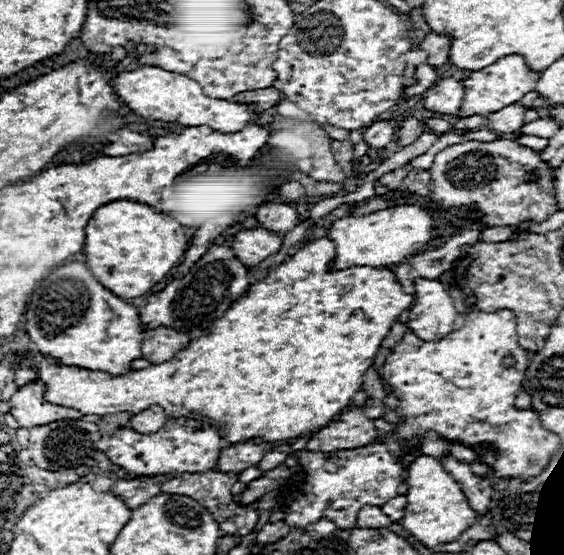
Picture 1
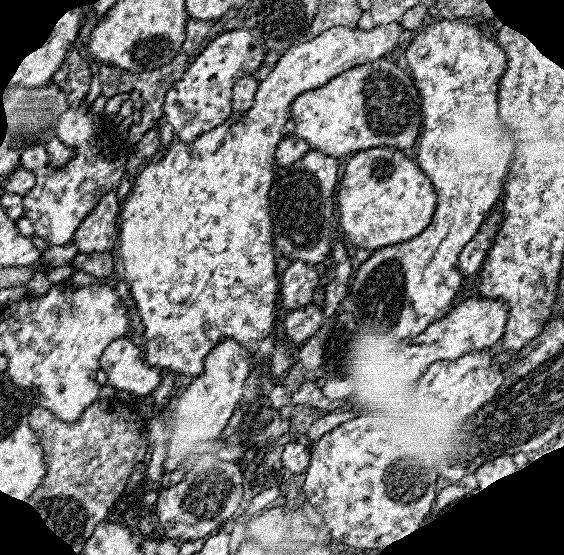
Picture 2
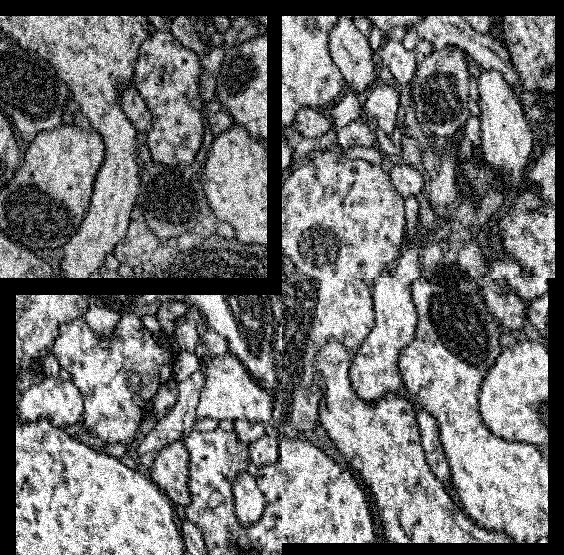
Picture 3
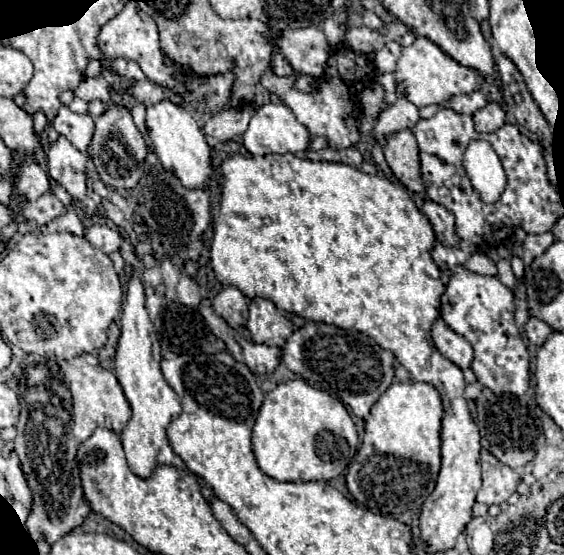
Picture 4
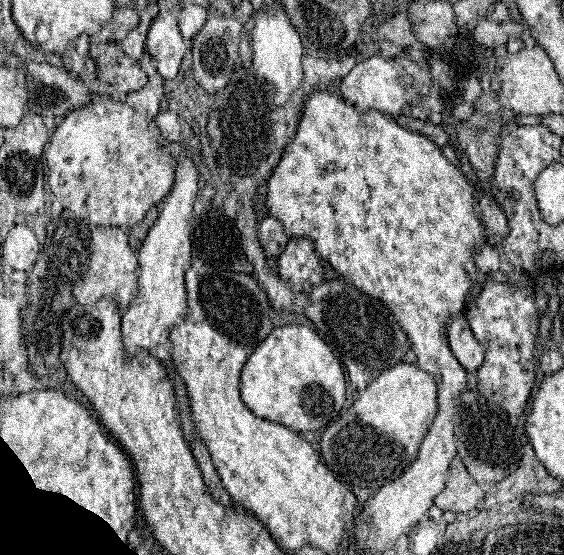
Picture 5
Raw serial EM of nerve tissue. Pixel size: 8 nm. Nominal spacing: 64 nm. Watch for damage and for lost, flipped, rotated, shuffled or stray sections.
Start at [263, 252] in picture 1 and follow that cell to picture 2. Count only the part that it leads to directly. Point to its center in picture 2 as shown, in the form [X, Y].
[298, 283]

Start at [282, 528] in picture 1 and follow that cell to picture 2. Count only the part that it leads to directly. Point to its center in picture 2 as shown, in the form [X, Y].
[73, 78]

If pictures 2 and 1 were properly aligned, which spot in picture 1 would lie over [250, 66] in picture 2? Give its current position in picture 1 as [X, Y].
[129, 434]

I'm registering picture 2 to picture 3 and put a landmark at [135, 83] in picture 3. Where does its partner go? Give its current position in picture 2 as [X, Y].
[222, 121]

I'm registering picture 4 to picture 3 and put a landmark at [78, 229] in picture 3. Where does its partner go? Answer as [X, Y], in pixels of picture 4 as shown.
[433, 482]

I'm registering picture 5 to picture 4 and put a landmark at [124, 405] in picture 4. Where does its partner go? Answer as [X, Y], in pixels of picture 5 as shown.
[137, 290]

